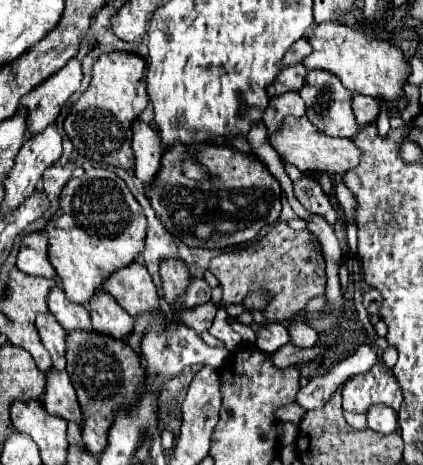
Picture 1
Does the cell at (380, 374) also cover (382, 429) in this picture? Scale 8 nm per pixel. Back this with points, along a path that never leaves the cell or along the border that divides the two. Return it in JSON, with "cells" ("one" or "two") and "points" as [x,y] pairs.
{"cells":"two","points":[[366,414],[371,407],[380,404],[382,406],[391,407],[391,409],[394,409],[397,412]]}

